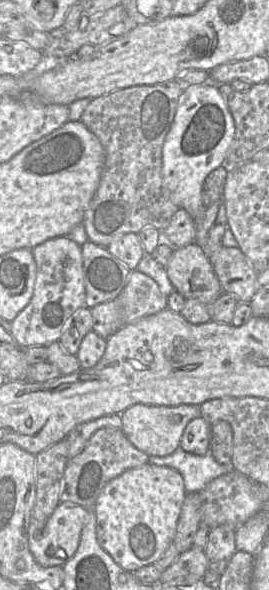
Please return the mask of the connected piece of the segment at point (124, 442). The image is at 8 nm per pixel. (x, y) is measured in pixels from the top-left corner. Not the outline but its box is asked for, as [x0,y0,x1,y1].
[60,428,149,509]

